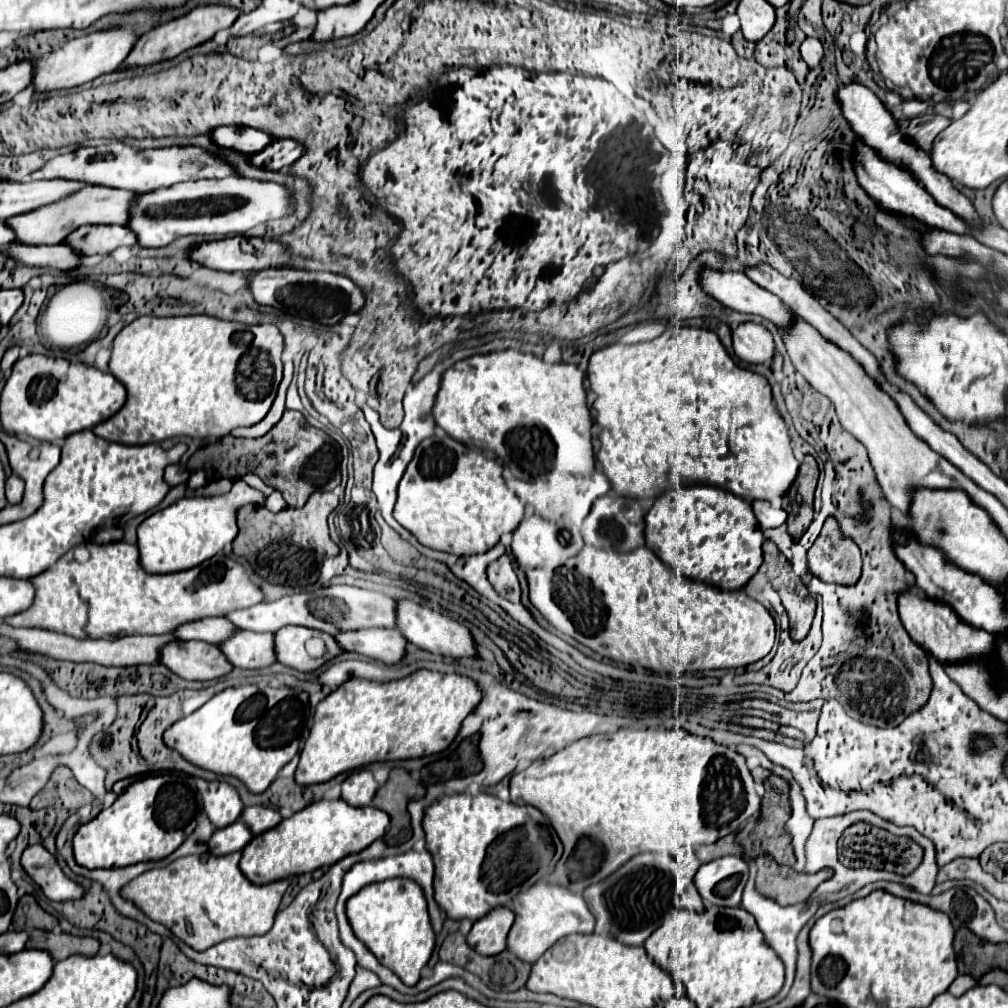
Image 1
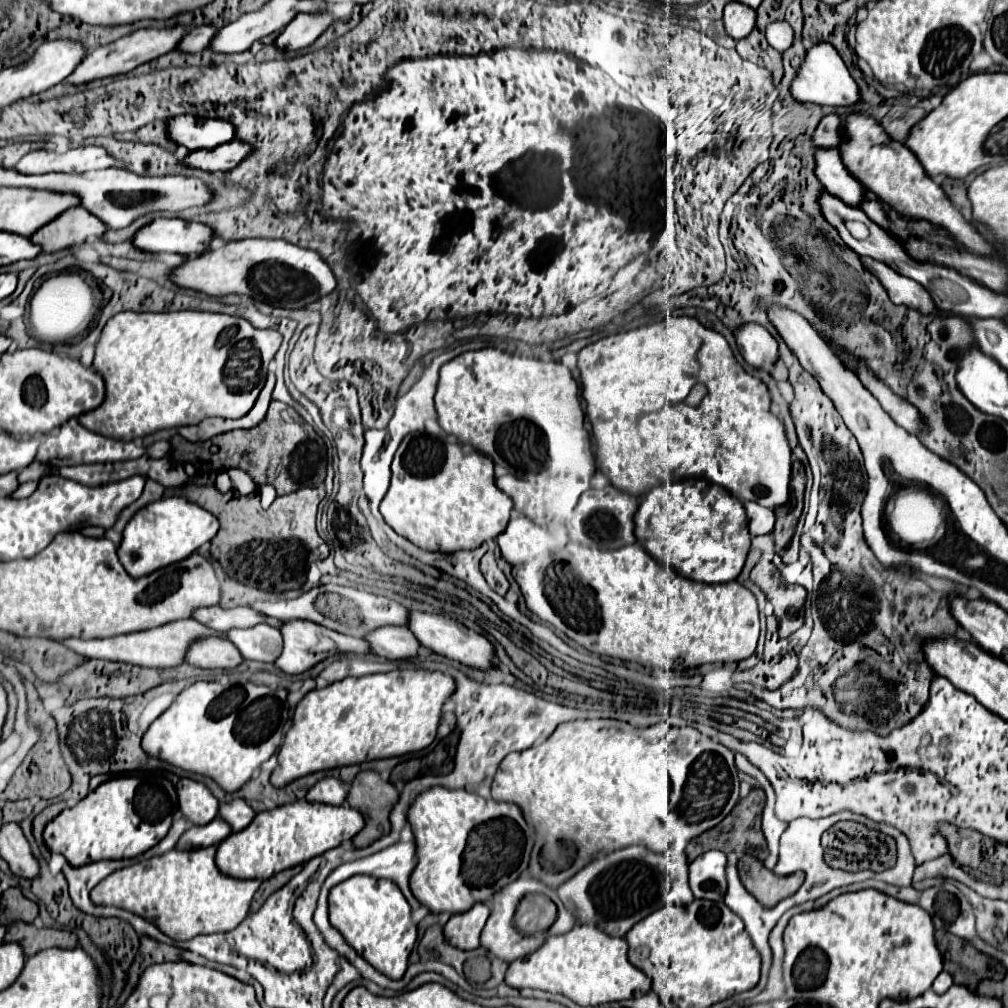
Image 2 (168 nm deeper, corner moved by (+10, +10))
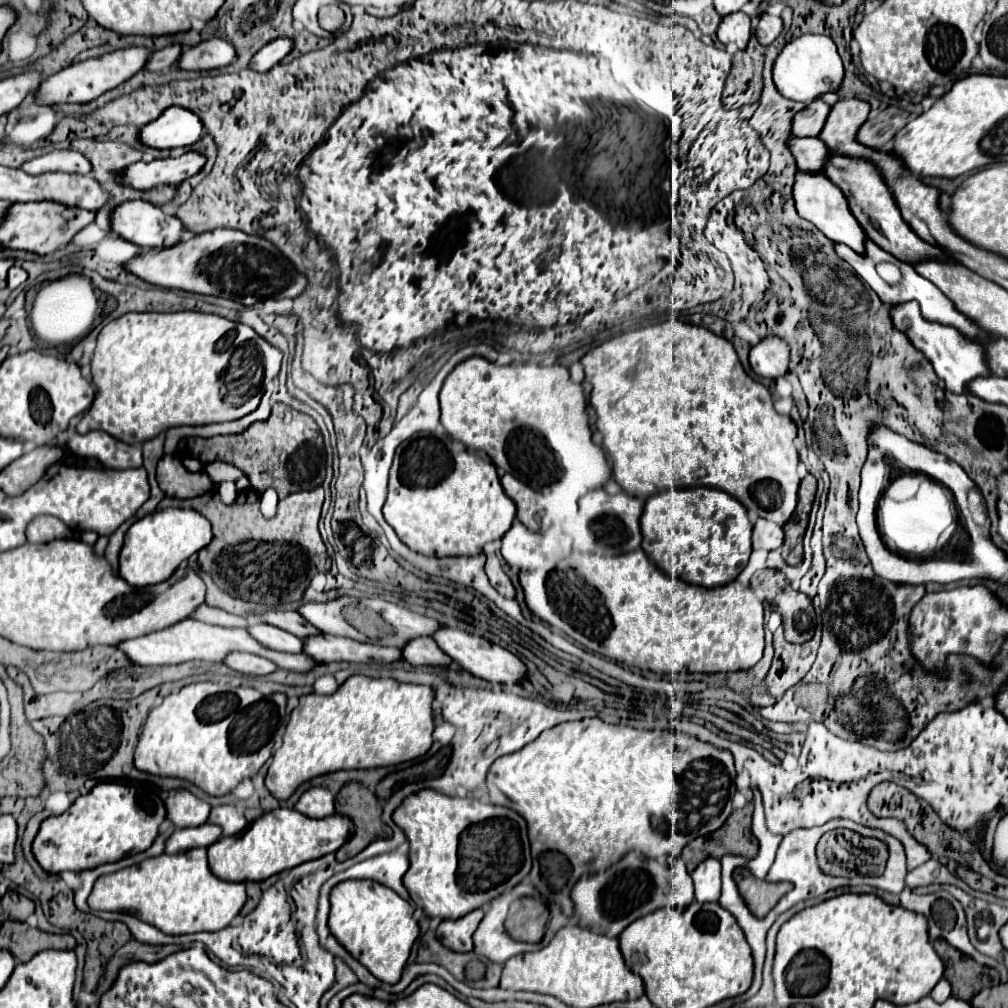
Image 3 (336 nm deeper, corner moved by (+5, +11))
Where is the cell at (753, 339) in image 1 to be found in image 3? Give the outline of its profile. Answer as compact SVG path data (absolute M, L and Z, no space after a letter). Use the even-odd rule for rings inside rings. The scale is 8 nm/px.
M766 337L750 349L750 367L756 375L776 379L788 371L790 347L780 337Z

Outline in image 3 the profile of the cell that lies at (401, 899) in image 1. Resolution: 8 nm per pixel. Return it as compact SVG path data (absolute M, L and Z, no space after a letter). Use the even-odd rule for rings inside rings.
M354 879L338 883L332 889L328 927L338 943L376 979L384 983L398 983L410 949L418 937L418 923L412 913L412 905L390 887L366 879Z

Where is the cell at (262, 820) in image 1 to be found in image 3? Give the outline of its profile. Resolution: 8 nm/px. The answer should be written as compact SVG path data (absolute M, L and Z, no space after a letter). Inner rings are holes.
M234 805L212 807L208 821L220 825L224 837L226 837L226 835L236 835L236 833L240 833L242 829L246 829L246 825L248 825L246 817L244 817L242 813L238 813Z

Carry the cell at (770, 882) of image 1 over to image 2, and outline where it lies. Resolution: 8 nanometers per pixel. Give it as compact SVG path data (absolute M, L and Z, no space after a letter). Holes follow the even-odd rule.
M751 854L739 858L739 876L743 886L767 908L775 906L789 894L795 894L805 880L803 872L777 876L773 870L765 868L765 864L759 858Z

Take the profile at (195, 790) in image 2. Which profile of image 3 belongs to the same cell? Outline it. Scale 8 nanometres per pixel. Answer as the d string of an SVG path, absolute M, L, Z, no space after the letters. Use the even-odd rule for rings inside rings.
M168 791L162 793L162 801L166 805L166 817L174 827L196 827L208 821L210 805L194 797L190 791Z

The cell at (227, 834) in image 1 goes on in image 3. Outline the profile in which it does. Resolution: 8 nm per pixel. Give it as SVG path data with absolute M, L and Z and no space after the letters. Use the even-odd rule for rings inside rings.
M204 823L204 825L198 825L198 827L176 829L166 839L164 853L176 855L176 853L184 853L184 851L194 849L194 847L210 847L214 841L220 839L220 835L222 835L222 829L218 829L218 825L212 825L212 823Z

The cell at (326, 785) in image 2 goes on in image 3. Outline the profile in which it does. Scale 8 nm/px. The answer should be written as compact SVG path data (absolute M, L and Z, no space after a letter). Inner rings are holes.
M312 787L308 789L298 803L294 805L294 809L302 815L308 815L312 819L324 819L334 815L334 795L328 789L322 787Z

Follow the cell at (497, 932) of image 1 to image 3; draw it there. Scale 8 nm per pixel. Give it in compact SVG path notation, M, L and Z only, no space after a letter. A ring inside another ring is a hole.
M476 909L460 919L442 921L436 929L436 937L444 947L448 947L452 951L460 951L460 953L472 951L472 947L474 947L472 935L474 935L478 923L482 921L482 917L484 917L484 911Z

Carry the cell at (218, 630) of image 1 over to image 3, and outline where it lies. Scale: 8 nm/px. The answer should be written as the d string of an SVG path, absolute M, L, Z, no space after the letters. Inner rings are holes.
M266 611L260 613L260 619L264 623L282 627L284 631L290 631L300 639L306 639L310 635L320 635L320 631L314 625L310 625L298 611Z

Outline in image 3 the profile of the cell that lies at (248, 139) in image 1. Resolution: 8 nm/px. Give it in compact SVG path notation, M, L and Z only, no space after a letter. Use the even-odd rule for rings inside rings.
M182 107L166 109L156 121L144 125L138 133L142 145L156 149L176 149L196 143L202 137L202 123L194 113Z

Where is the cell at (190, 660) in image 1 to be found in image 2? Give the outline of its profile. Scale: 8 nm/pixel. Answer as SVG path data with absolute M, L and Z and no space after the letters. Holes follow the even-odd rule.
M205 636L191 642L185 662L197 668L235 668L243 662L243 658L227 638Z

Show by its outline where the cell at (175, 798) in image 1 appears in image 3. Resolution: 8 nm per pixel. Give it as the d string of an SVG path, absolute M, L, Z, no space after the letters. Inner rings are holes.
M98 783L88 795L80 795L64 815L42 821L32 841L32 853L46 873L80 873L146 851L164 819L166 807L158 793L122 783Z

